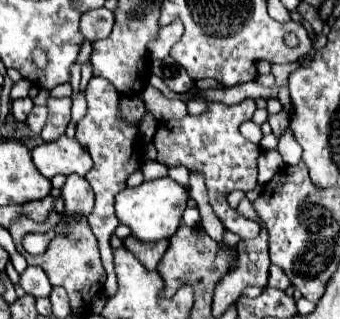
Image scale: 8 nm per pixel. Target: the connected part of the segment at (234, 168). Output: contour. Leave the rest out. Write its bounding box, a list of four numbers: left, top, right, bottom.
[153,100,261,239]

